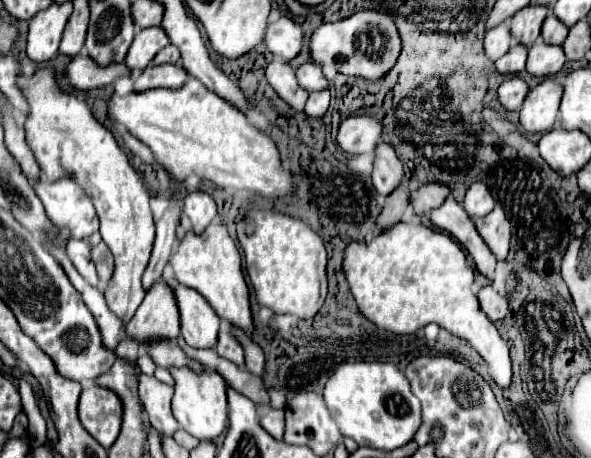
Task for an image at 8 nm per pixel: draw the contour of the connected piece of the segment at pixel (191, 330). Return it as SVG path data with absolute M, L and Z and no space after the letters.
M168 279L168 283L172 285L178 297L182 335L186 343L198 349L212 349L218 343L220 317L214 313L208 301L194 289L184 287L174 279Z

